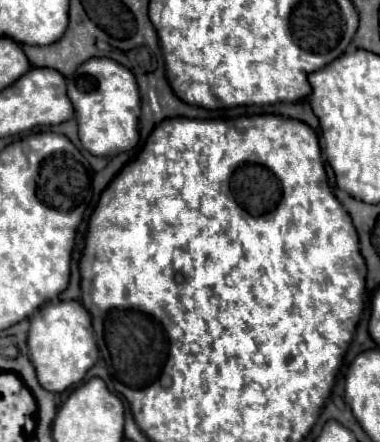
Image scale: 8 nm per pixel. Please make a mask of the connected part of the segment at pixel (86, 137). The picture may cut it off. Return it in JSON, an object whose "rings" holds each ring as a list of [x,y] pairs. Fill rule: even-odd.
{"rings":[[[89,58],[67,80],[67,94],[73,102],[79,122],[81,144],[93,156],[115,156],[119,152],[131,150],[137,144],[141,98],[131,70],[111,58]]]}

